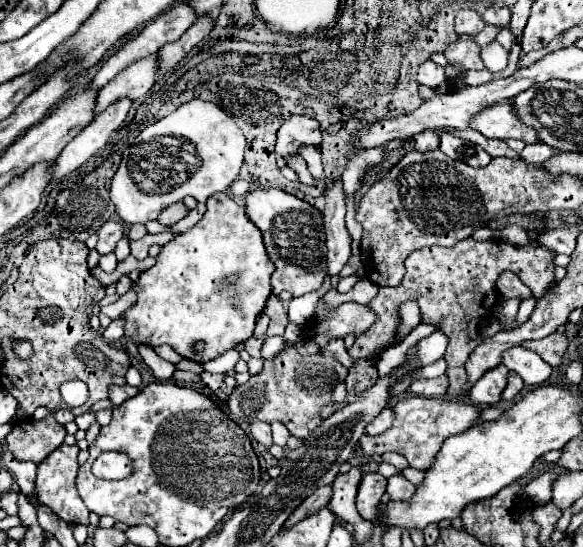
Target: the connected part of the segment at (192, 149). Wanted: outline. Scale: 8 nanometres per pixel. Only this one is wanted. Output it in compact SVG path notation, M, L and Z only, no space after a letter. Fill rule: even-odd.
M191 100L179 106L175 112L147 126L137 136L137 140L123 152L121 166L111 182L111 200L117 206L117 214L125 224L145 224L149 220L155 220L161 214L161 210L165 210L173 202L183 200L189 194L195 196L197 202L205 202L211 194L227 192L229 186L235 182L239 168L243 164L243 150L245 150L243 132L239 130L235 120L227 116L217 104L205 100ZM137 184L153 184L153 194L141 192Z

